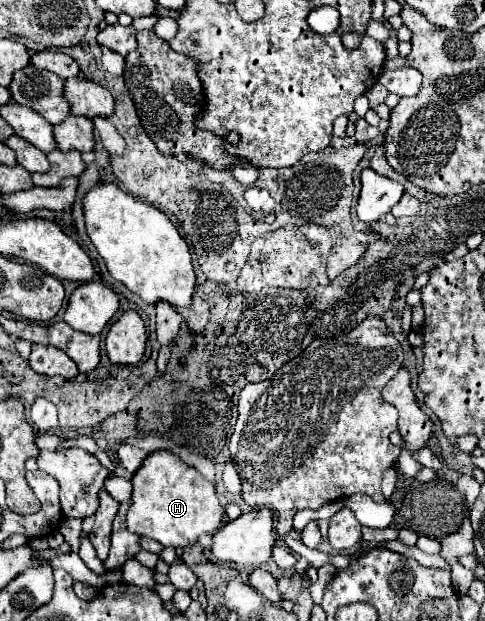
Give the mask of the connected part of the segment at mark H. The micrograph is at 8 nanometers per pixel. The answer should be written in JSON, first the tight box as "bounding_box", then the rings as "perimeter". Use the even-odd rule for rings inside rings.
{"bounding_box":[126,451,224,547],"perimeter":[[[154,451],[150,453],[142,467],[136,471],[136,475],[132,477],[132,503],[128,509],[128,519],[126,525],[132,533],[136,535],[146,535],[150,539],[156,539],[162,545],[170,545],[170,547],[188,547],[198,543],[200,535],[206,533],[214,533],[220,527],[220,519],[224,509],[220,507],[218,501],[218,493],[214,489],[214,485],[210,481],[206,481],[194,467],[186,465],[180,457],[172,455],[170,451]]]}

